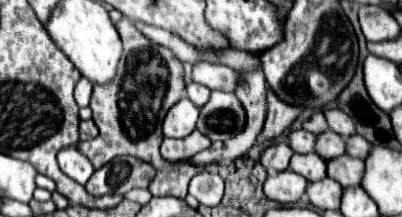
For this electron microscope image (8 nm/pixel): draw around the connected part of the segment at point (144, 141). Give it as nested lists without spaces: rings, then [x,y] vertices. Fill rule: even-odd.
[[[122,17],[116,23],[116,29],[120,33],[124,53],[116,67],[116,75],[106,85],[94,85],[90,109],[92,119],[100,129],[100,135],[86,143],[86,155],[88,159],[98,159],[100,149],[104,145],[110,147],[114,143],[114,131],[118,131],[118,151],[120,155],[134,155],[142,161],[152,163],[152,167],[158,171],[154,181],[150,183],[150,193],[154,197],[172,195],[184,199],[188,193],[188,183],[194,177],[196,171],[202,171],[202,167],[194,167],[190,163],[170,163],[162,159],[160,155],[160,143],[162,143],[162,121],[168,113],[168,109],[178,103],[184,95],[184,67],[174,57],[174,53],[168,47],[154,45],[148,37],[144,37],[130,19]]]

